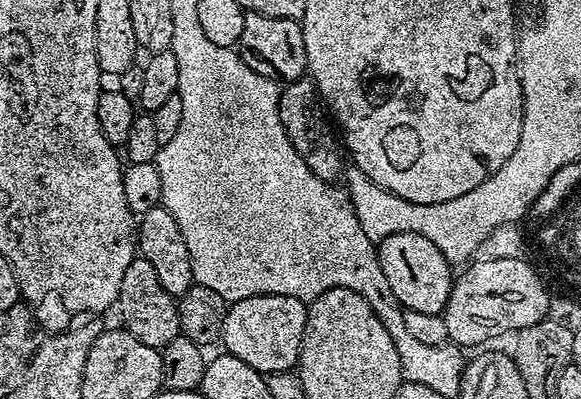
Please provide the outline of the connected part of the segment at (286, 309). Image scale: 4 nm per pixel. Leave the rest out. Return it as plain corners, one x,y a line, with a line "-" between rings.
257,294
239,302
229,303
220,339
225,353
252,364
262,374
284,374
293,371
302,351
306,327
307,303
296,296

